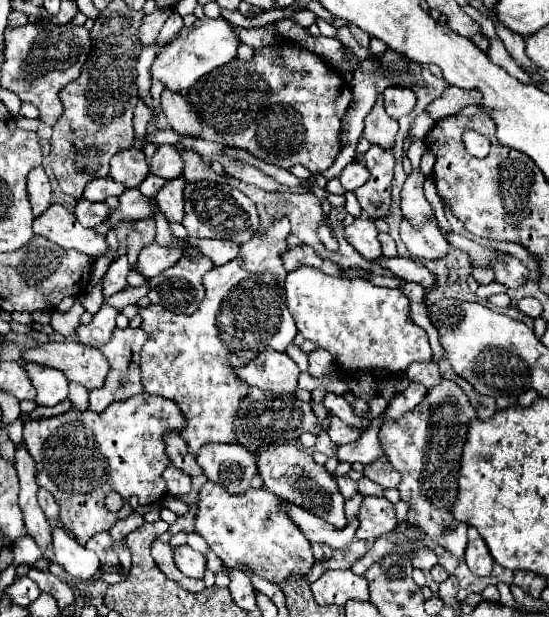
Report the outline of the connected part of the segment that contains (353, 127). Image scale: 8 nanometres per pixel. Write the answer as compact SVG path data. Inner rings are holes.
M385 51L381 55L375 55L375 57L367 57L363 61L359 61L359 67L355 69L353 73L353 81L351 81L351 91L353 91L353 103L349 105L347 109L347 115L343 117L343 129L341 129L341 143L343 143L343 149L339 153L339 157L335 159L335 163L323 171L323 177L325 179L333 179L333 177L339 177L339 173L345 169L345 165L353 163L355 159L355 147L357 147L357 141L363 133L363 119L365 115L371 111L377 95L381 95L385 91L385 87L417 87L417 83L421 81L421 71L423 67L421 65L415 65L411 63L405 55L399 55L397 51Z

